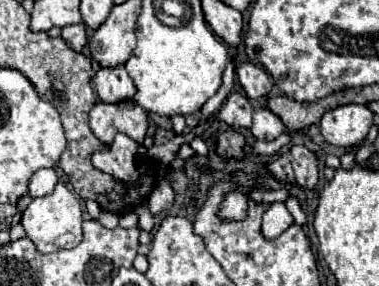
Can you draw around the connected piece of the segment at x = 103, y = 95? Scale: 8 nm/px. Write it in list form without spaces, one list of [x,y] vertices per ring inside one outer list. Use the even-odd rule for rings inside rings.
[[[125,66],[99,68],[93,82],[101,102],[107,102],[107,104],[135,102],[135,84],[131,82]]]

